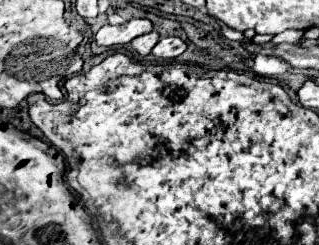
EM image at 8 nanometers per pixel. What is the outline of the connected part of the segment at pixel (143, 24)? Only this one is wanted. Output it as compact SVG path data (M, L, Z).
M131 18L123 24L117 24L117 26L111 26L111 24L105 24L99 28L99 32L95 34L95 42L99 46L105 46L105 48L111 48L111 46L123 46L123 44L129 44L133 38L141 36L141 34L147 34L153 30L153 24L151 20L147 18Z

